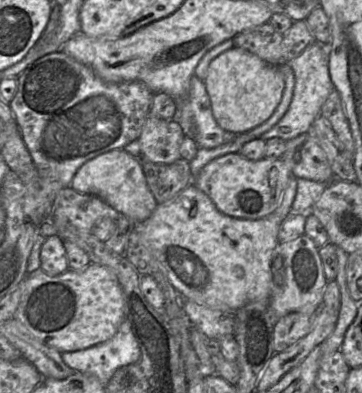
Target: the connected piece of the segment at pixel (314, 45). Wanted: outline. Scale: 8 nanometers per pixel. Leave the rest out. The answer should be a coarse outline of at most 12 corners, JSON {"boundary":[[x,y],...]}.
{"boundary":[[313,41],[289,61],[292,101],[260,136],[289,141],[310,132],[335,89],[327,46]]}

